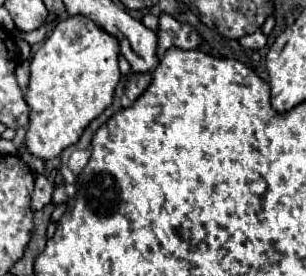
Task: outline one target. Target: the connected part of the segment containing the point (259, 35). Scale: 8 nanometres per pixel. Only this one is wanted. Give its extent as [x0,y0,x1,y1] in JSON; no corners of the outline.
[239,29,268,50]

